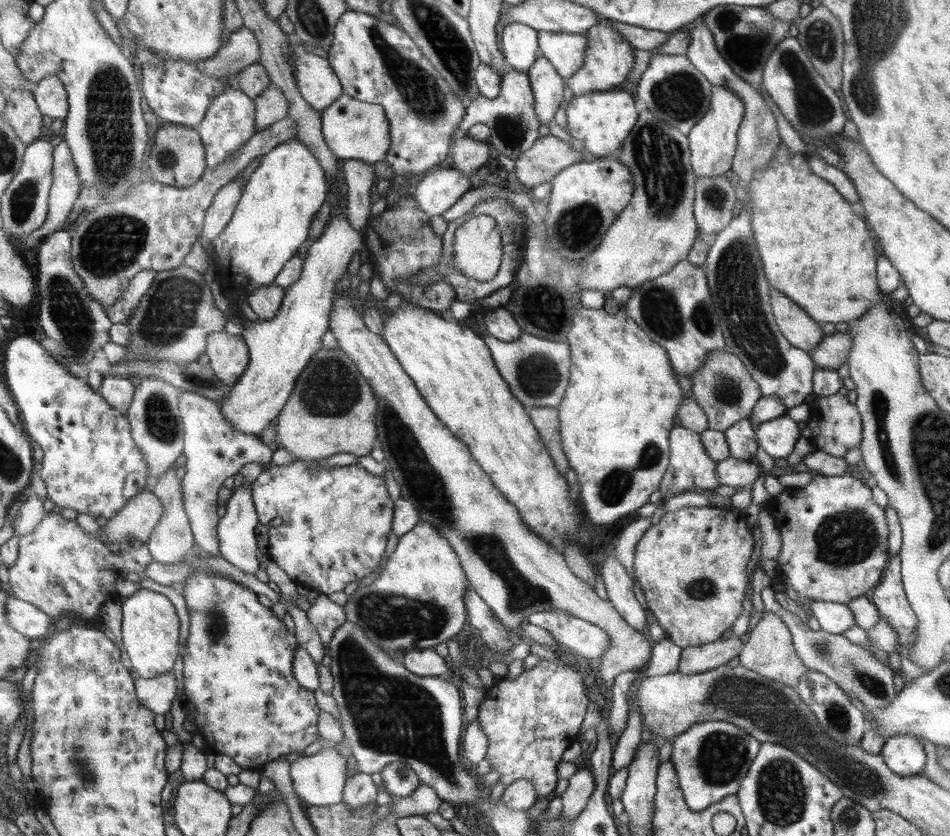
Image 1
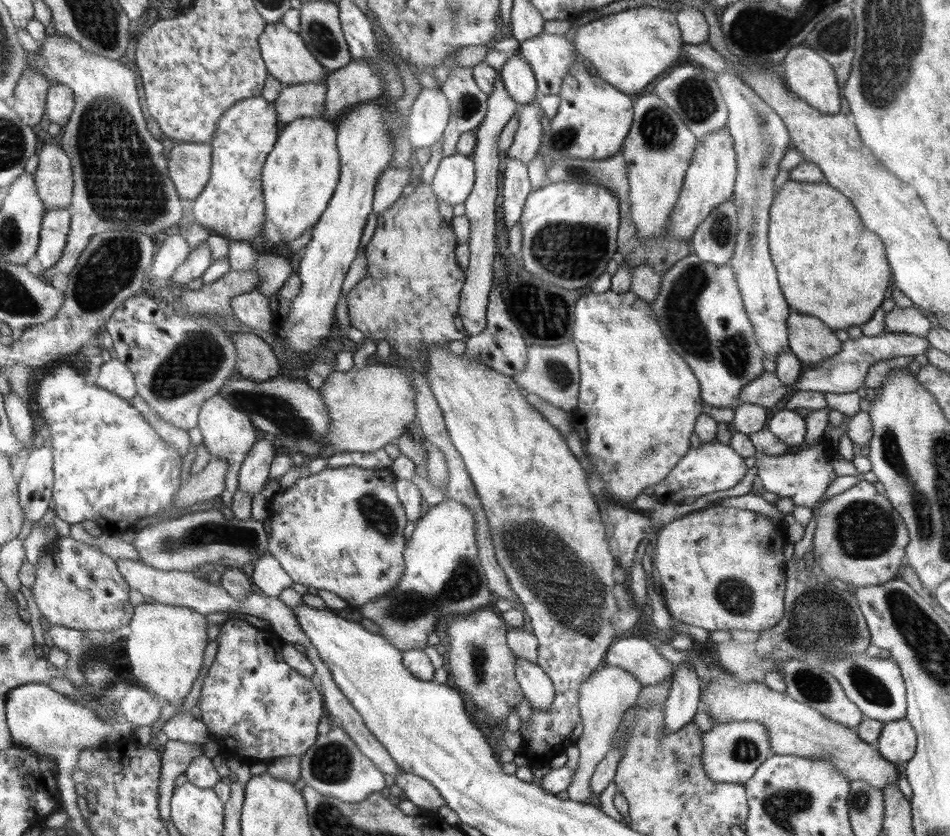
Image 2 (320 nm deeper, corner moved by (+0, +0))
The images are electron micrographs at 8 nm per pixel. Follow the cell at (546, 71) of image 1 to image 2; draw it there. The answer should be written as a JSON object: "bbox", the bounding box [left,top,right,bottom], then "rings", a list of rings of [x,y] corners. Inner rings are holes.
{"bbox":[506,100,543,165],"rings":[[[537,100],[520,105],[519,125],[516,129],[513,143],[506,151],[507,158],[519,160],[526,165],[532,162],[541,147],[543,130],[540,120],[543,115],[543,110]]]}

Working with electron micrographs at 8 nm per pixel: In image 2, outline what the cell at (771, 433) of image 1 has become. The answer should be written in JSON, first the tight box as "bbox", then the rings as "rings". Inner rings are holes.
{"bbox":[768,410,806,447],"rings":[[[780,410],[768,421],[768,430],[790,447],[799,446],[805,439],[806,419],[795,411]]]}

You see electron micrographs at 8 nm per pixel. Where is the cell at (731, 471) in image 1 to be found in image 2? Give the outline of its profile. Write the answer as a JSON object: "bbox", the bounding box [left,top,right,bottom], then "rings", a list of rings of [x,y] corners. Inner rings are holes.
{"bbox":[755,436,837,509],"rings":[[[824,436],[820,437],[817,443],[797,453],[788,452],[778,456],[757,453],[755,454],[757,475],[762,480],[765,491],[774,492],[780,497],[791,498],[796,506],[814,509],[817,502],[823,498],[830,483],[837,477],[832,469],[831,457],[834,453]]]}

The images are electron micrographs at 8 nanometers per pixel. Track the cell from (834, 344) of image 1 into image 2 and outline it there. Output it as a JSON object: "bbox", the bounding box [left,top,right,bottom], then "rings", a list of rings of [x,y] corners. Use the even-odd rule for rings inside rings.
{"bbox":[880,306,933,337],"rings":[[[915,306],[911,308],[894,307],[891,312],[886,313],[880,326],[884,326],[888,332],[902,332],[926,337],[933,325],[923,313],[923,310]]]}

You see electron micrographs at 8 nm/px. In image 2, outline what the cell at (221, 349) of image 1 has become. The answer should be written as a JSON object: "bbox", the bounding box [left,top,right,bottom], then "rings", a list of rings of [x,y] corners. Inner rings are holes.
{"bbox":[232,332,282,382],"rings":[[[232,332],[236,349],[237,371],[256,382],[268,382],[282,374],[281,364],[272,348],[262,338],[250,332]]]}

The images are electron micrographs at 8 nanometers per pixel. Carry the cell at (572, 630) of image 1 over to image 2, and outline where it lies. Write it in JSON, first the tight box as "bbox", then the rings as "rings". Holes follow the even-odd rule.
{"bbox":[605,632,673,686],"rings":[[[636,632],[617,638],[605,654],[606,665],[619,666],[636,677],[645,686],[671,678],[673,665]]]}

